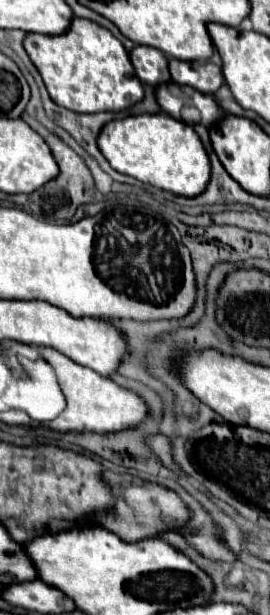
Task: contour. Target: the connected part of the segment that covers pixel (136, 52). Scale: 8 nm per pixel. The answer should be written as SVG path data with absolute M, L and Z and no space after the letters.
M135 46L129 54L131 64L135 68L137 78L143 84L157 86L163 82L169 82L169 70L167 70L167 58L161 50L151 46Z

